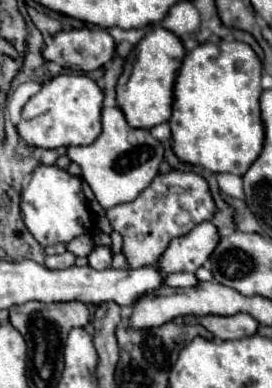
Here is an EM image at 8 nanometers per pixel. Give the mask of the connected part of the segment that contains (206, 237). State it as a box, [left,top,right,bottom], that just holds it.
[156,221,220,273]

